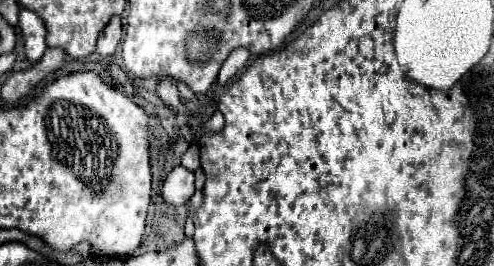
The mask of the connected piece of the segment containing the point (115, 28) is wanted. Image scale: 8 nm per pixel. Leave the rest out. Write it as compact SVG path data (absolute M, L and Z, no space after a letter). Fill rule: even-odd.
M114 16L114 20L110 20L110 24L104 28L102 36L98 38L96 52L104 58L110 58L116 52L120 38L122 38L122 20L120 20L120 16Z

